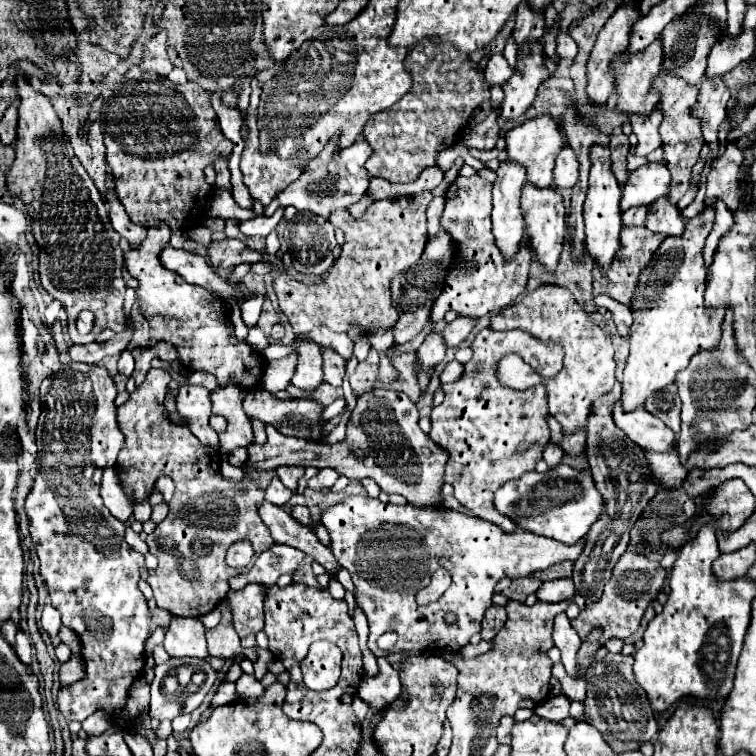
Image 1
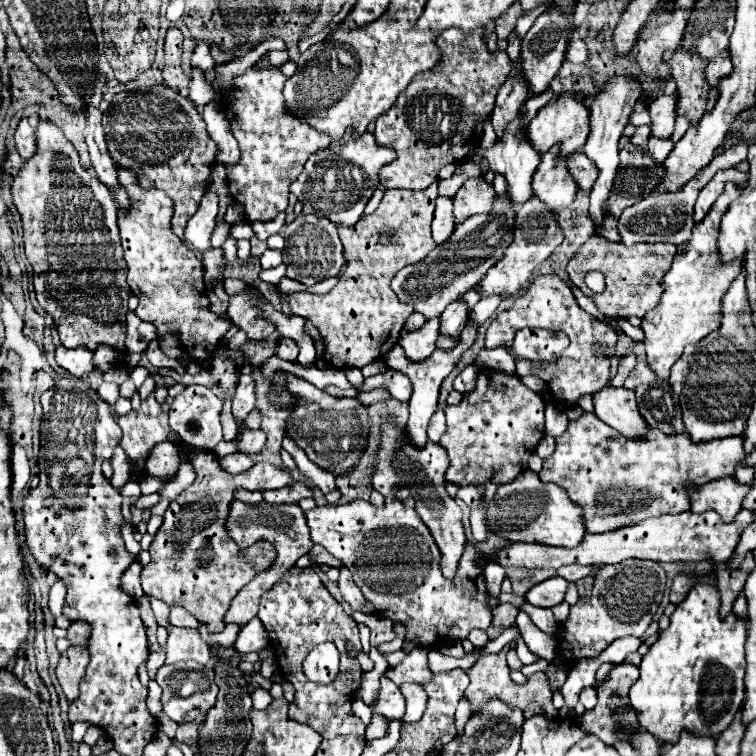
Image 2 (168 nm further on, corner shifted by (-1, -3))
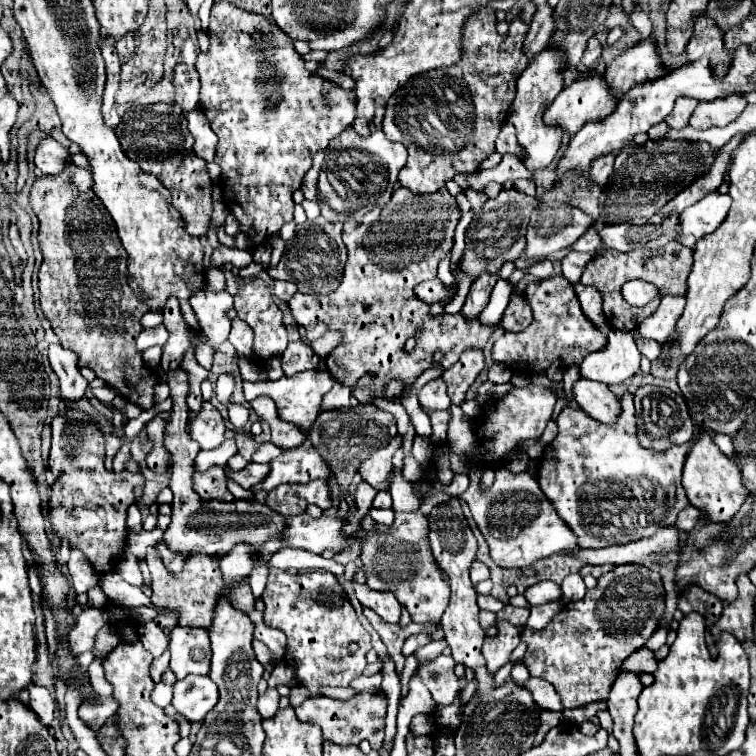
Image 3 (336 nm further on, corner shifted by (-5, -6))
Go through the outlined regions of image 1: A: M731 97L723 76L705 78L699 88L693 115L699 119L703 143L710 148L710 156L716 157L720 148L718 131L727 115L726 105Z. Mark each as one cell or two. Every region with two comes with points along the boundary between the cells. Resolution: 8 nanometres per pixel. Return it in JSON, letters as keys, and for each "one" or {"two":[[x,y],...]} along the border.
{"A":"one"}

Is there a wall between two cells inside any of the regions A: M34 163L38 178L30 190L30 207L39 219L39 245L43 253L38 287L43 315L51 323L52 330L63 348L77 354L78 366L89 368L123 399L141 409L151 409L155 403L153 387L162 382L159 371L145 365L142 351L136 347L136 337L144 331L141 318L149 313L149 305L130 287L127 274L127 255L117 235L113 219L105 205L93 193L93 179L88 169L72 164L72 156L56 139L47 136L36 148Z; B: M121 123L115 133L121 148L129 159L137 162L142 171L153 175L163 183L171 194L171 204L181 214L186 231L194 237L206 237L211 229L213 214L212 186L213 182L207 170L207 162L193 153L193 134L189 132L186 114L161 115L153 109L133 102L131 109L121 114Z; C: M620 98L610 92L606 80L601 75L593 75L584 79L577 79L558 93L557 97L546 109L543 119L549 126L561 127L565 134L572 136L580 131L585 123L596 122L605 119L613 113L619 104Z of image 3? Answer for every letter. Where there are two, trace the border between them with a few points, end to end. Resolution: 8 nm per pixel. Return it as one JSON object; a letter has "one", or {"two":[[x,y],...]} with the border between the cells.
{"A":{"two":[[71,164],[67,165],[57,174],[39,175]]},"B":"one","C":"one"}

